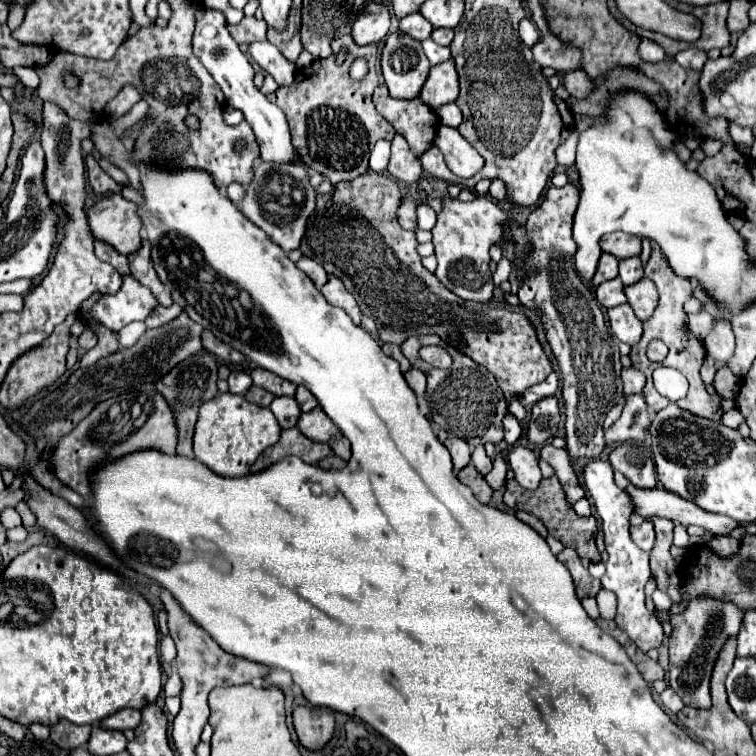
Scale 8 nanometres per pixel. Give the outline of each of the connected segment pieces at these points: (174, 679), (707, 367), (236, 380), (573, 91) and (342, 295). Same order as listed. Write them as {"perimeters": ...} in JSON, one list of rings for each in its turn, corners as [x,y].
{"perimeters":[[[[173,672],[167,678],[167,682],[163,686],[163,692],[165,692],[165,696],[179,696],[181,694],[181,678],[179,678],[177,672]]],[[[706,356],[703,366],[700,370],[701,379],[705,385],[712,385],[717,368],[714,366],[715,361],[710,357]]],[[[231,372],[231,376],[229,376],[229,392],[231,394],[245,394],[251,384],[253,382],[247,372]]],[[[571,70],[563,76],[563,86],[567,88],[567,92],[573,98],[587,98],[591,94],[591,80],[587,78],[587,74],[583,74],[583,70]]],[[[329,276],[327,284],[321,288],[321,294],[325,296],[325,300],[327,300],[329,304],[343,308],[343,310],[351,316],[351,320],[353,320],[355,324],[361,322],[361,310],[359,310],[357,302],[355,302],[353,296],[347,292],[347,288],[341,284],[341,280],[337,280],[337,276]]]]}

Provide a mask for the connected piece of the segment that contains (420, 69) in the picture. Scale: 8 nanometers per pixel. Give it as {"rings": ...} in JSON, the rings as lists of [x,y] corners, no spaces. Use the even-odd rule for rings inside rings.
{"rings":[[[395,32],[387,38],[381,54],[381,70],[389,94],[401,100],[419,98],[421,86],[429,74],[429,60],[423,54],[421,42],[405,32]]]}

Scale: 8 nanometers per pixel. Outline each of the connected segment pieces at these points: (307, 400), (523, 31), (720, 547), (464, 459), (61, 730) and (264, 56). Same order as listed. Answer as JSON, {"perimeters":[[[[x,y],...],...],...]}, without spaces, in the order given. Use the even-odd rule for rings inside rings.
{"perimeters":[[[[297,386],[297,394],[295,394],[295,400],[299,402],[299,408],[303,412],[309,412],[317,406],[317,398],[305,388],[305,386]]],[[[523,18],[523,20],[519,22],[519,36],[521,36],[521,40],[523,40],[527,46],[533,46],[533,44],[537,42],[539,32],[537,32],[537,26],[533,24],[531,18]]],[[[719,536],[719,538],[711,538],[707,542],[707,548],[711,552],[715,552],[719,558],[729,558],[729,556],[737,554],[739,546],[741,546],[741,542],[735,536]]],[[[449,438],[449,440],[445,440],[445,446],[451,452],[455,472],[459,472],[461,468],[465,468],[471,462],[471,450],[461,438]]],[[[61,720],[55,726],[51,726],[51,740],[59,746],[59,748],[79,748],[85,746],[87,740],[91,736],[91,726],[77,726],[77,724],[69,724],[69,720]]],[[[267,40],[249,44],[247,52],[265,72],[269,72],[277,80],[279,86],[289,86],[293,82],[295,64],[283,58],[283,54]]]]}

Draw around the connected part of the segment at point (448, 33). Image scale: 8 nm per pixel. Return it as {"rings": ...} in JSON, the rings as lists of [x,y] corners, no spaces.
{"rings":[[[435,28],[433,34],[431,34],[431,38],[437,44],[441,44],[441,46],[449,46],[451,40],[453,40],[453,30],[449,30],[449,28]]]}

